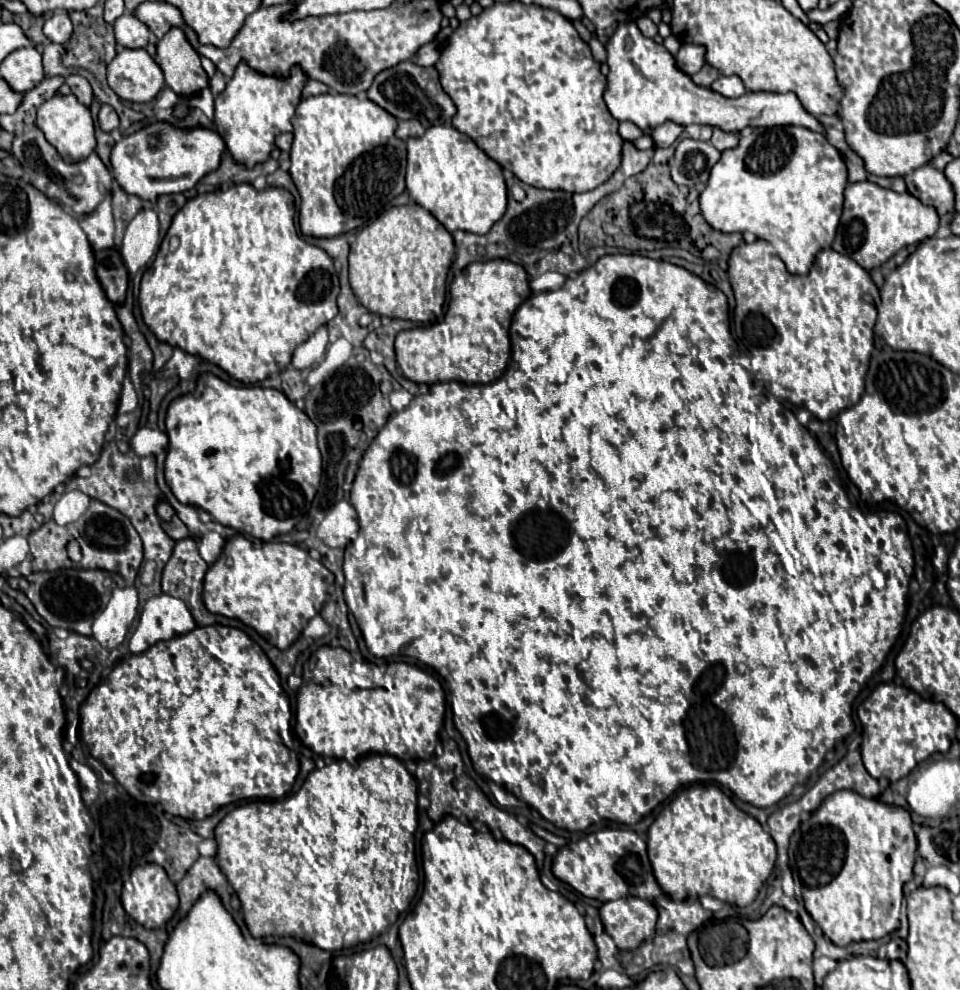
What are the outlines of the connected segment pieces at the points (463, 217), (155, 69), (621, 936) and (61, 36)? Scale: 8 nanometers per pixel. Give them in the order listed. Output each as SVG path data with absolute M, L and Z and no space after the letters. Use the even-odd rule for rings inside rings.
M430 126L424 136L408 138L406 190L448 230L486 234L502 218L508 192L502 168L466 134L452 126Z
M126 48L108 64L108 84L128 102L150 102L164 86L164 72L144 48Z
M632 896L606 902L600 918L620 950L636 950L644 940L654 938L658 910L650 900Z
M58 12L58 14L52 14L46 24L44 24L44 34L52 40L52 42L66 42L72 34L72 20L66 12Z

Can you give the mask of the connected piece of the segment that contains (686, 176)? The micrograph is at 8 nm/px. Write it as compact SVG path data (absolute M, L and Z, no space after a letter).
M684 138L676 148L674 162L670 164L672 180L684 186L706 184L718 160L720 152L710 142Z

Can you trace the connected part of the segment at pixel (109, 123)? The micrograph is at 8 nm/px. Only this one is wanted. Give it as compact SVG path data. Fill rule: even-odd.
M108 104L102 106L102 110L100 110L100 114L98 114L98 122L100 122L100 128L102 128L104 132L112 132L112 130L118 128L118 124L120 124L118 114L116 114L116 112L112 110L112 106L108 106Z

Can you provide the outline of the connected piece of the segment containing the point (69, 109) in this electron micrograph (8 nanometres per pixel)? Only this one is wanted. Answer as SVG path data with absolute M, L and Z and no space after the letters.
M54 94L48 102L44 102L38 108L38 120L36 126L44 132L46 140L58 150L58 154L66 160L66 162L78 162L88 158L94 148L96 148L96 136L94 136L94 120L92 120L92 112L86 104L78 102L78 98L74 94L70 96L62 96L62 94Z

